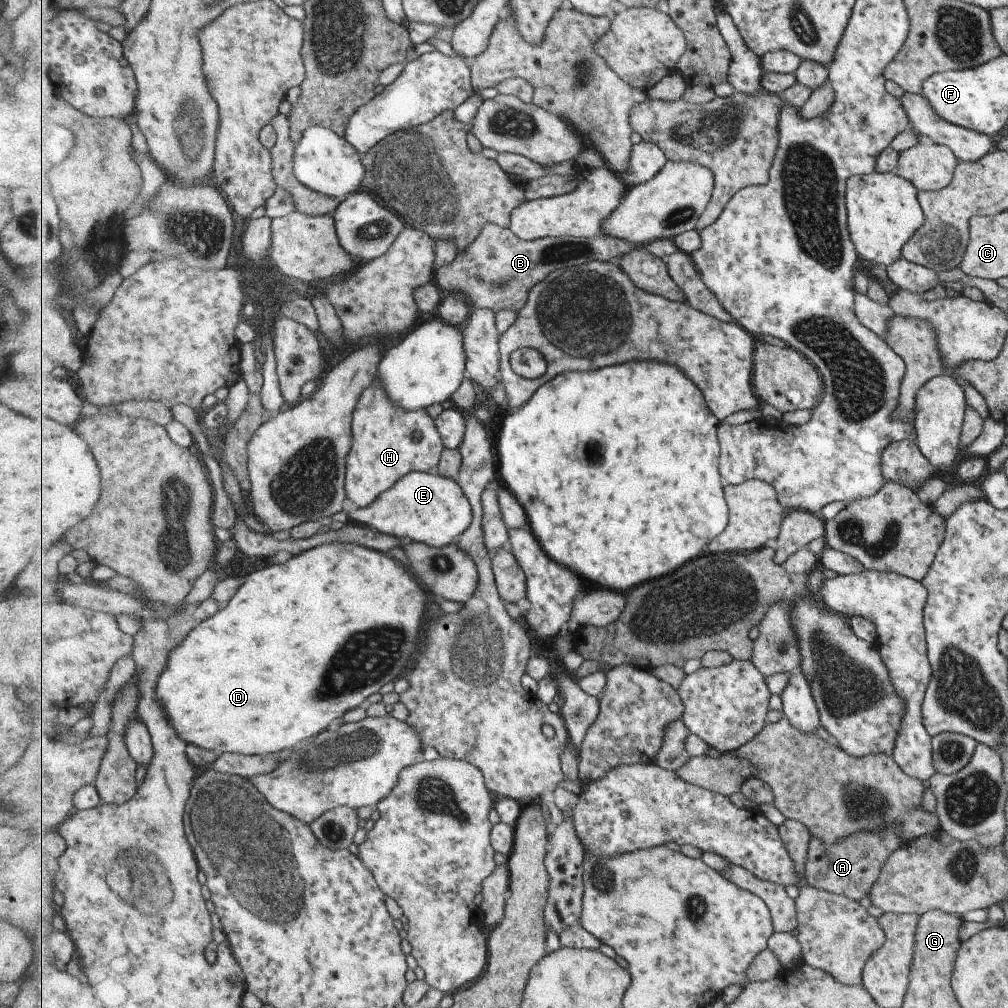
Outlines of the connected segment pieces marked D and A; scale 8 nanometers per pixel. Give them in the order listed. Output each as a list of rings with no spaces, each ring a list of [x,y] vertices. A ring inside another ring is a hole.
[[[355,543],[319,545],[301,554],[291,556],[283,564],[275,564],[265,569],[253,571],[245,576],[245,579],[243,586],[239,589],[238,594],[231,599],[227,608],[200,622],[187,634],[182,644],[172,650],[168,666],[159,677],[157,694],[160,696],[160,701],[171,724],[176,728],[177,734],[186,740],[187,744],[212,750],[218,755],[221,753],[239,753],[263,756],[289,752],[299,743],[316,737],[329,729],[333,720],[343,717],[357,707],[366,705],[367,696],[373,696],[375,692],[379,692],[383,688],[381,654],[385,658],[385,684],[389,684],[389,682],[395,682],[399,678],[399,674],[403,674],[407,664],[413,662],[413,656],[417,658],[418,653],[420,653],[420,650],[417,650],[419,638],[423,638],[421,646],[424,645],[427,634],[424,632],[424,636],[421,636],[421,622],[425,616],[427,594],[421,588],[421,582],[417,582],[417,576],[413,574],[409,565],[401,564],[399,560],[387,556],[383,551]]]
[[[890,827],[879,831],[848,834],[833,845],[823,844],[817,837],[810,837],[803,876],[806,884],[814,889],[835,893],[858,901],[867,896],[870,886],[876,881],[884,860],[901,845],[898,833]]]

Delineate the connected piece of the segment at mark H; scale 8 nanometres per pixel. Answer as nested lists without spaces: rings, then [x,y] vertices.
[[[379,376],[362,392],[355,407],[353,442],[346,462],[345,489],[348,498],[361,508],[375,503],[410,472],[437,472],[443,451],[447,449],[429,412],[410,411],[394,403]]]

